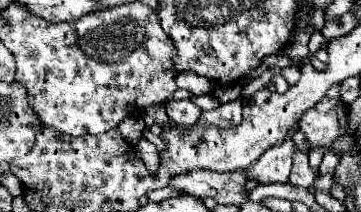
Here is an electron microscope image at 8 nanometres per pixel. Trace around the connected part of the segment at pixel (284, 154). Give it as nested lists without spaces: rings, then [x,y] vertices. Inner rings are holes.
[[[298,122],[294,124],[294,128],[286,134],[284,142],[280,142],[278,146],[272,146],[270,150],[266,150],[258,162],[254,162],[246,172],[248,172],[248,180],[258,180],[260,184],[270,184],[270,182],[288,182],[290,176],[290,168],[292,168],[292,156],[294,152],[298,152],[292,134],[298,132]]]

